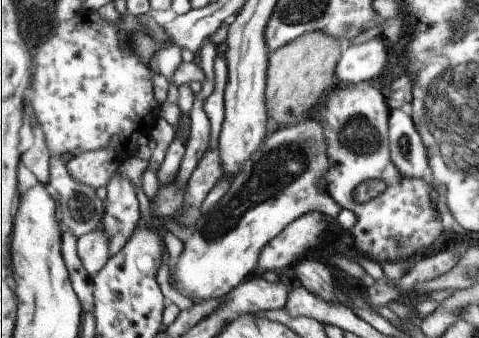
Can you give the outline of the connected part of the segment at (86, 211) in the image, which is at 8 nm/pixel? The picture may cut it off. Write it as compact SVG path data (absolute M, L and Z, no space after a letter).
M52 157L47 184L51 191L62 196L58 210L63 226L81 238L102 228L106 203L94 188L78 183L63 161L58 157Z

